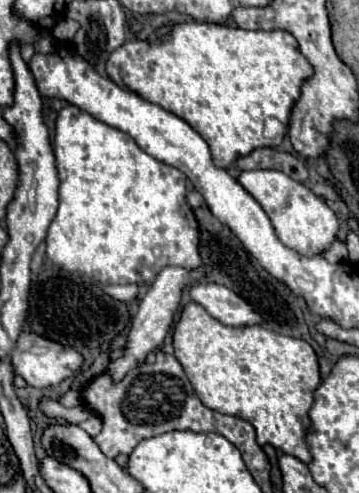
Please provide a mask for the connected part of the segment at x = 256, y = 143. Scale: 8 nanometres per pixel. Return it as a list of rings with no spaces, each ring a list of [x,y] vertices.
[[[186,21],[176,23],[172,33],[160,43],[124,43],[108,57],[106,73],[114,83],[190,123],[190,127],[210,145],[214,165],[228,169],[238,157],[244,157],[254,149],[277,147],[282,143],[288,127],[283,123],[290,121],[290,111],[300,97],[300,87],[314,75],[314,69],[300,53],[296,39],[286,31],[246,31],[234,25]]]

